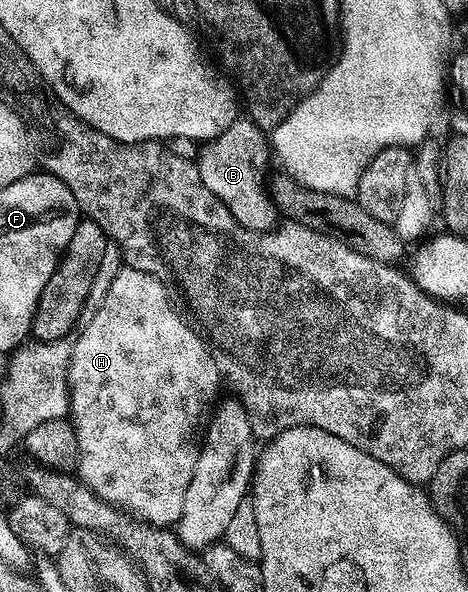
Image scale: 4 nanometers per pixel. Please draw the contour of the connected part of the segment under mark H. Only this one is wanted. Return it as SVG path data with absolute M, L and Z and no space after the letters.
M123 265L122 270L116 272L116 280L112 280L112 288L108 288L108 296L104 296L104 304L100 304L92 320L85 322L74 338L70 361L70 412L68 415L69 421L74 423L74 431L80 444L77 477L81 478L85 486L92 488L96 496L100 496L106 502L111 502L112 505L125 510L127 514L143 522L149 522L151 526L163 528L170 528L177 524L184 512L184 496L188 493L192 471L196 469L198 453L202 450L206 424L220 398L220 393L218 394L220 375L216 368L216 360L210 355L209 345L204 341L203 335L181 313L178 315L174 311L170 298L172 299L172 294L167 286L148 272L140 272L128 265Z

